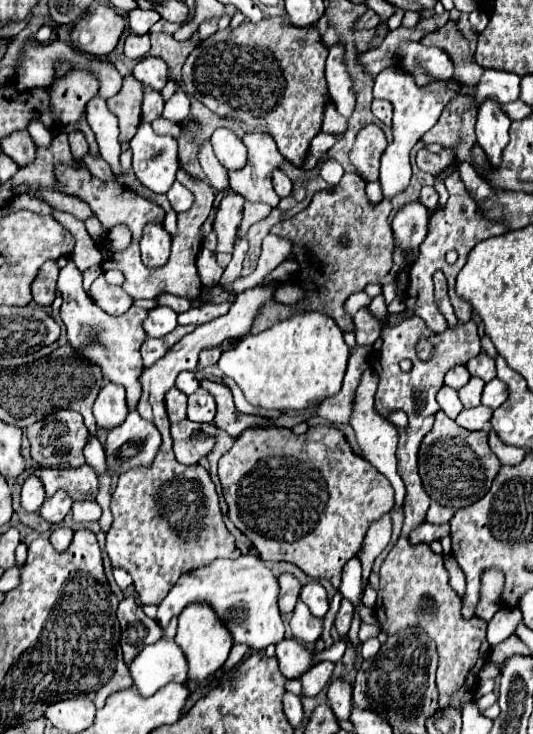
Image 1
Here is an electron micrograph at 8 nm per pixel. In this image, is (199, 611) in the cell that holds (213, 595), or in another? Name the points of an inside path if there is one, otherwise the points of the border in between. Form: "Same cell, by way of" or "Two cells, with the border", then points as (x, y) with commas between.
Two cells, with the border (177, 618), (189, 604), (193, 602), (206, 602), (217, 612), (225, 626), (228, 626), (234, 643)

